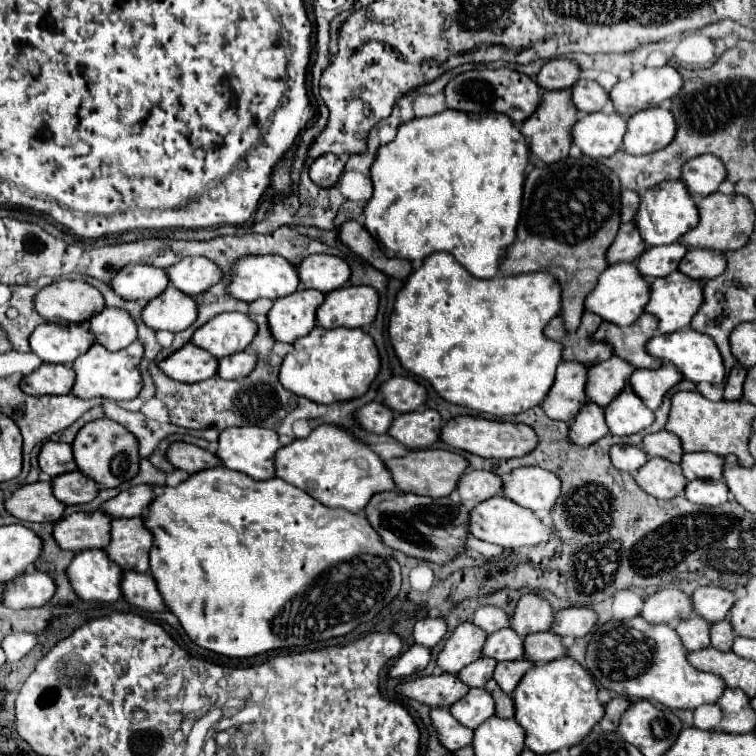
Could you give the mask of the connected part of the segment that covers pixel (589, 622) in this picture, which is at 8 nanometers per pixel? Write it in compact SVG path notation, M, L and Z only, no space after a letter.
M567 608L555 614L555 624L553 632L559 636L573 636L581 638L591 632L591 628L597 624L599 616L593 608Z

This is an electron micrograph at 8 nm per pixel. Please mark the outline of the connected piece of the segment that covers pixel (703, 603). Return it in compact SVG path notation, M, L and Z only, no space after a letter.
M703 586L697 588L691 596L693 610L703 616L707 622L719 622L727 618L731 606L735 604L733 592L719 586Z

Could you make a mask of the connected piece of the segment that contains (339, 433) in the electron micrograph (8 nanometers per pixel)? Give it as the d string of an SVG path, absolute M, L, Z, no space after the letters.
M319 426L307 438L295 438L275 454L275 476L301 488L329 508L359 512L375 492L393 490L391 474L381 458L349 432L335 426Z

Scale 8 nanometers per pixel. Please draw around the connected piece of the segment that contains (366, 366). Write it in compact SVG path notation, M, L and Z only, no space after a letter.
M315 326L307 336L293 342L293 352L289 352L283 358L283 364L279 370L279 382L283 384L283 388L287 388L293 394L299 394L311 402L333 404L333 402L343 402L343 400L363 396L369 390L369 384L373 382L377 372L379 372L379 354L377 354L377 348L369 334L365 334L363 330L351 330L351 328L325 330L321 326Z

